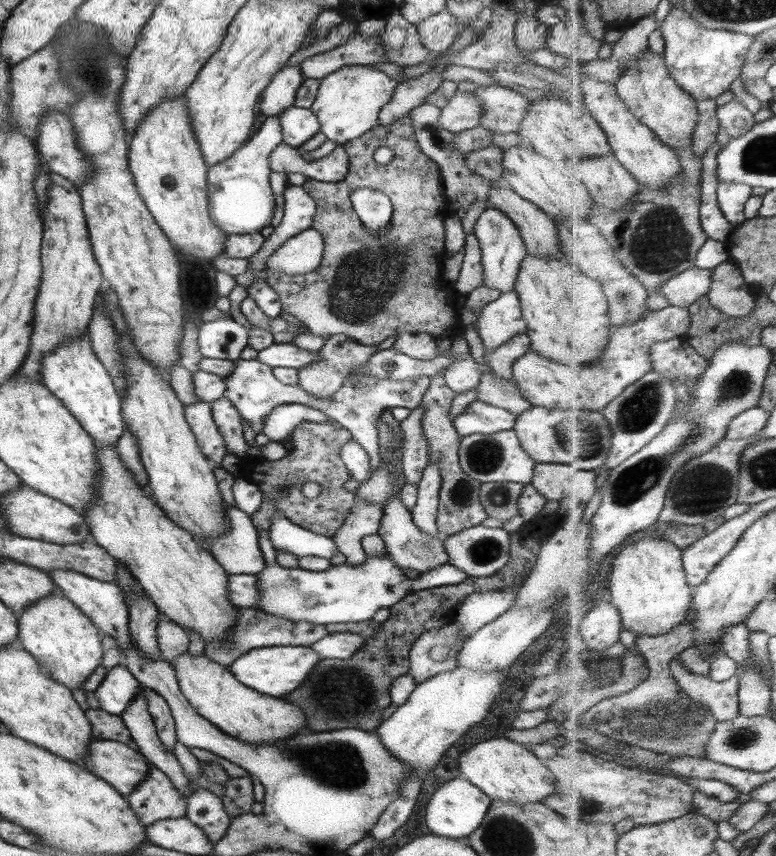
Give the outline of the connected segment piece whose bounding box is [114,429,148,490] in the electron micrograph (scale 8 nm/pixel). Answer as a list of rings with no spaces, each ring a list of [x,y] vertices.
[[[127,430],[121,433],[121,436],[114,444],[117,456],[122,465],[130,472],[130,476],[135,481],[135,484],[141,489],[146,490],[147,475],[139,458],[139,449],[134,441],[135,437]]]

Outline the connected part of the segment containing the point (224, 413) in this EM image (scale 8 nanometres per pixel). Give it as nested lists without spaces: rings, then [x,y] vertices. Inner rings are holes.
[[[222,396],[210,404],[212,419],[223,437],[227,452],[243,458],[247,448],[242,437],[243,420],[227,399]]]

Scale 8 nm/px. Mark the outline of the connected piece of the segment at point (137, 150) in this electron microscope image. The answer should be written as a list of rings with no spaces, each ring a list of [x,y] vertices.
[[[184,93],[160,102],[145,115],[139,127],[133,130],[128,140],[127,167],[139,197],[174,250],[177,248],[183,256],[192,258],[195,256],[199,261],[213,263],[213,259],[222,254],[227,234],[219,230],[209,216],[206,190],[207,167],[203,163],[199,144],[193,137],[193,130],[189,127]]]

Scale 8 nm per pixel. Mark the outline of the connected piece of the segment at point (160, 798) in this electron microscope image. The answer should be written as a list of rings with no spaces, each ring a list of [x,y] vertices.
[[[148,764],[148,773],[138,787],[123,797],[144,827],[156,820],[186,815],[185,798],[173,788],[167,776],[152,764]]]

